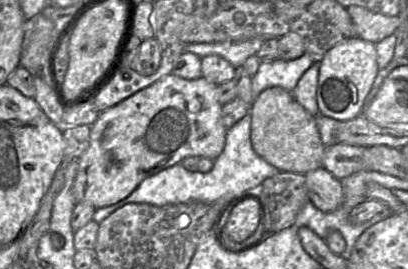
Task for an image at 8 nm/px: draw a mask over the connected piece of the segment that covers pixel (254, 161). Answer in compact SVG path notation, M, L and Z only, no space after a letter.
M248 112L241 120L227 129L224 149L220 156L214 160L211 171L207 173L188 171L180 163L165 168L144 179L125 199L116 204L96 209L93 219L100 223L115 210L128 203L165 206L201 201L205 203L226 202L227 206L245 192L257 192L265 179L276 175L280 171L256 154L252 148L250 133L251 115Z

